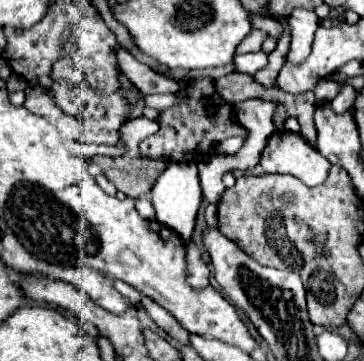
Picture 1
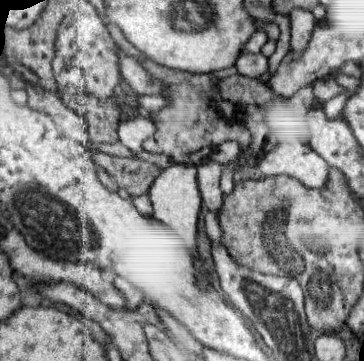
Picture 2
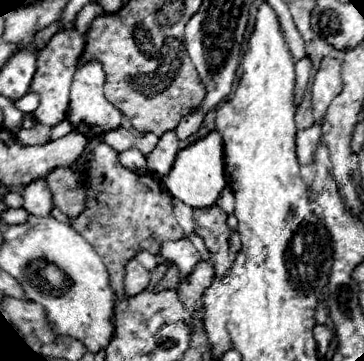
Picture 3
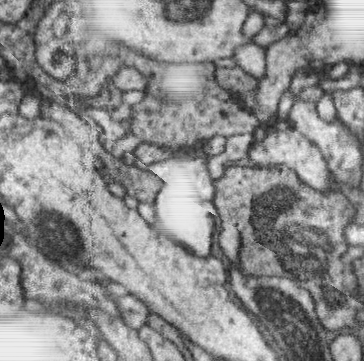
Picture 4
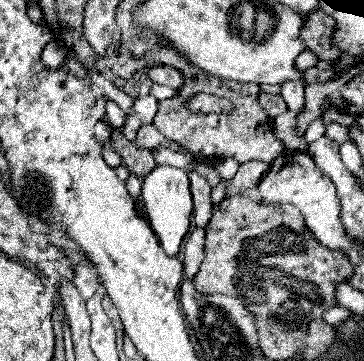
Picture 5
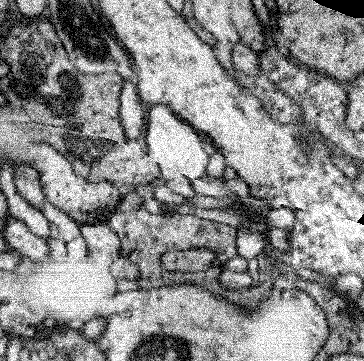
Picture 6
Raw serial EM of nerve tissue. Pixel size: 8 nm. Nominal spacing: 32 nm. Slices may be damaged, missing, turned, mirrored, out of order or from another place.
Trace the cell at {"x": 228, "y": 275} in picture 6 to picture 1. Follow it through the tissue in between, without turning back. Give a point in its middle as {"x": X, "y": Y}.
{"x": 146, "y": 79}

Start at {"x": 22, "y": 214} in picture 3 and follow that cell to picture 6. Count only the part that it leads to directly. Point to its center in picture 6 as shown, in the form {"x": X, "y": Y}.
{"x": 92, "y": 328}

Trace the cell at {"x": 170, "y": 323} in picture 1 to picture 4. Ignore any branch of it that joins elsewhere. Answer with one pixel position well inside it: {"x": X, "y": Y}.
{"x": 204, "y": 360}

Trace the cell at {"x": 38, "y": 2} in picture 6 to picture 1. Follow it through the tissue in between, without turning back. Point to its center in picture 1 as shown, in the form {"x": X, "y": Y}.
{"x": 333, "y": 349}

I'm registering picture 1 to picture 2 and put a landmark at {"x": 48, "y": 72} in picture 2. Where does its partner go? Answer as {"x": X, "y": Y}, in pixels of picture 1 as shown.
{"x": 48, "y": 74}

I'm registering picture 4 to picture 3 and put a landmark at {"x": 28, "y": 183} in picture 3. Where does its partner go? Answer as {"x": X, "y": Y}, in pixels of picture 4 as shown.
{"x": 265, "y": 59}

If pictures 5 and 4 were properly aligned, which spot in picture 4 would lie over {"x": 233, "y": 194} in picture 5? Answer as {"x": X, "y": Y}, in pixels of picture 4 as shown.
{"x": 230, "y": 165}

